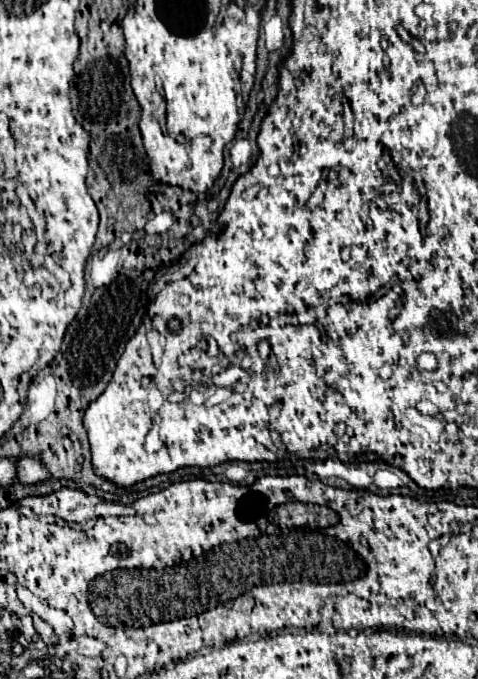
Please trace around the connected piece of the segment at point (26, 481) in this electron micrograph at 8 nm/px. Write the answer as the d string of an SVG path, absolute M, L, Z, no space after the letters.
M20 457L16 461L16 481L22 485L38 485L52 479L48 467L38 457Z

